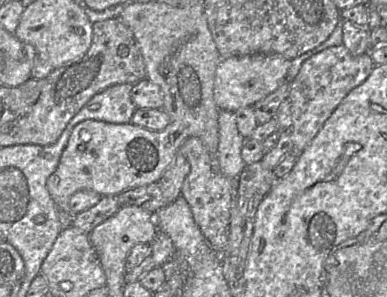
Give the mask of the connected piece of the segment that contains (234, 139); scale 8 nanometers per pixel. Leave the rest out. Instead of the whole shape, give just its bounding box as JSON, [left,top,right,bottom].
[218,110,246,178]

